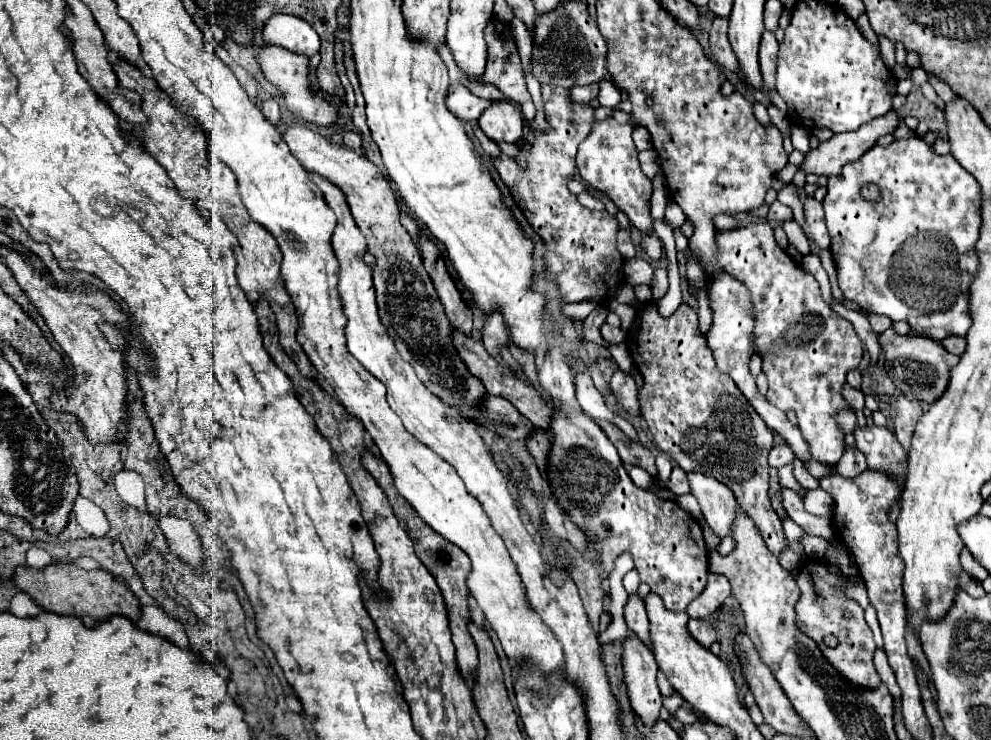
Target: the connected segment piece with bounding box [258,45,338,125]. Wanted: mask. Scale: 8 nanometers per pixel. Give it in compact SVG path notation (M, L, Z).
M264 45L260 49L260 65L262 65L262 71L266 75L266 79L270 83L274 83L280 91L282 91L282 97L284 97L284 103L290 111L294 111L296 115L300 115L302 119L310 121L310 123L318 123L318 125L330 125L336 121L336 115L338 111L334 107L330 107L328 101L324 101L322 97L316 97L312 95L310 91L310 81L308 81L308 57L304 55L296 55L284 47L276 47L276 45Z

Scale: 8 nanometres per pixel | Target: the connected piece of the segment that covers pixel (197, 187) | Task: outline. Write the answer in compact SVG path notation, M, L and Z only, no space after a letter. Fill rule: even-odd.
M110 53L110 63L114 65L114 71L118 75L118 85L124 89L136 91L142 97L142 109L148 115L148 127L142 131L138 129L136 135L144 143L146 151L166 169L166 173L170 175L170 179L176 185L178 195L194 201L194 205L200 209L200 213L216 215L218 211L222 211L222 219L226 221L228 229L236 235L238 245L240 245L236 251L238 285L244 289L244 293L260 295L270 303L270 307L276 315L278 329L280 329L282 349L298 365L298 369L304 377L318 383L316 369L312 367L312 363L308 361L308 357L304 355L302 347L296 341L298 319L296 319L296 309L290 301L290 295L286 293L282 279L280 279L280 261L282 261L280 247L278 247L276 239L272 237L272 233L268 233L262 225L258 225L256 221L252 221L248 217L248 213L240 201L238 181L236 181L232 169L222 165L222 161L218 161L218 157L214 157L214 153L210 153L210 139L206 137L206 131L192 117L182 113L180 109L176 109L170 103L168 95L158 87L158 83L152 77L146 77L144 71L122 61L116 53Z

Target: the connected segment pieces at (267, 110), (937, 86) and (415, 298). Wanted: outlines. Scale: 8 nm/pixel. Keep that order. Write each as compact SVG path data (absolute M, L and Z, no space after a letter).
M266 99L266 101L262 103L262 113L264 113L264 117L266 117L268 121L276 123L276 121L280 119L280 103L278 103L276 99Z
M930 75L930 83L932 83L934 91L938 93L938 97L940 97L944 103L950 103L950 101L958 99L958 95L954 95L954 93L952 93L952 89L950 89L944 81L940 81L940 79L936 79L936 77L932 77L932 75Z
M288 123L282 127L282 139L288 143L292 155L310 171L334 183L348 201L352 217L368 241L368 251L376 257L374 287L378 311L388 335L394 339L398 353L408 361L422 383L444 403L460 409L462 417L474 419L474 405L486 393L480 379L470 375L464 361L458 357L450 333L452 325L446 319L444 307L438 301L436 289L422 267L418 249L408 231L400 223L400 209L394 193L384 179L384 173L364 155L324 139L306 123Z

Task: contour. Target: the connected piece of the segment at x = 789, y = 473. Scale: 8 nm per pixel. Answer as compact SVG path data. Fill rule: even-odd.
M786 465L778 469L779 484L781 487L790 488L798 493L802 487L793 475L793 465Z

